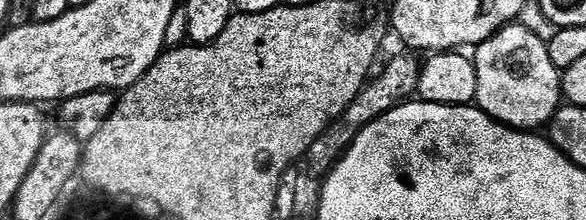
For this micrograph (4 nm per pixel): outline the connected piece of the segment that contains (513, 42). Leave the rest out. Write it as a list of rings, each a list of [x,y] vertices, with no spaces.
[[[518,22],[507,24],[489,40],[482,41],[475,49],[474,63],[478,74],[475,103],[481,112],[485,112],[493,120],[507,124],[509,128],[540,130],[560,108],[562,103],[561,69],[556,68],[554,62],[550,62],[547,43],[542,38],[534,38],[534,34],[526,30],[526,26]]]

